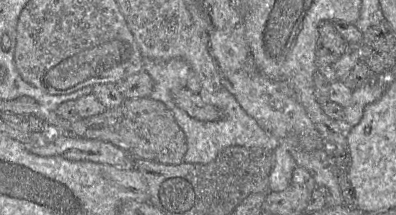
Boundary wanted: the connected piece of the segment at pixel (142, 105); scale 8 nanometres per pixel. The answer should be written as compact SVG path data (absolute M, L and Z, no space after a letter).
M151 97L124 99L121 105L107 109L101 114L66 120L55 111L45 110L46 131L58 131L88 139L98 139L114 144L133 158L146 159L166 165L179 165L184 162L187 152L187 139L173 113L164 103Z

